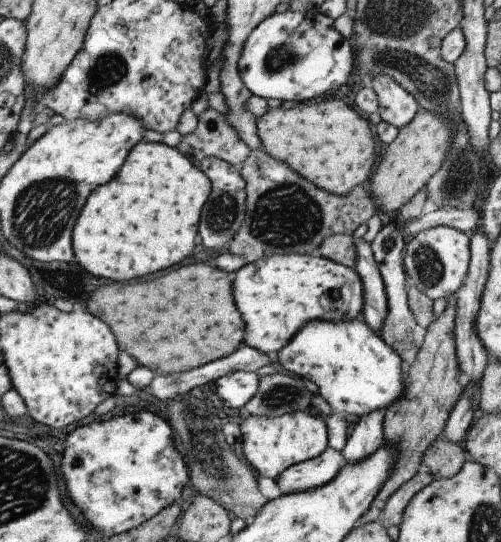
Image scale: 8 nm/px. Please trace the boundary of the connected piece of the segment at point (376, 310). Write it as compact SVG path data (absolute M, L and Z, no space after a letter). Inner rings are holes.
M361 238L355 240L356 265L354 271L359 275L362 284L362 309L360 317L377 334L386 313L385 293L378 273L370 243Z

